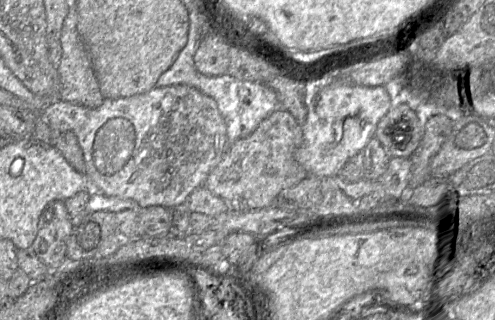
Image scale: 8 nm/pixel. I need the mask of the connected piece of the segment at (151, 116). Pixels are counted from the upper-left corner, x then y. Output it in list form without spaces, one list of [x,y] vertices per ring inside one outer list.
[[[186,86],[154,87],[144,94],[106,99],[96,108],[58,101],[40,113],[52,130],[72,131],[83,152],[89,185],[102,194],[130,199],[140,208],[182,208],[187,197],[202,186],[228,149],[227,126],[215,100]]]

